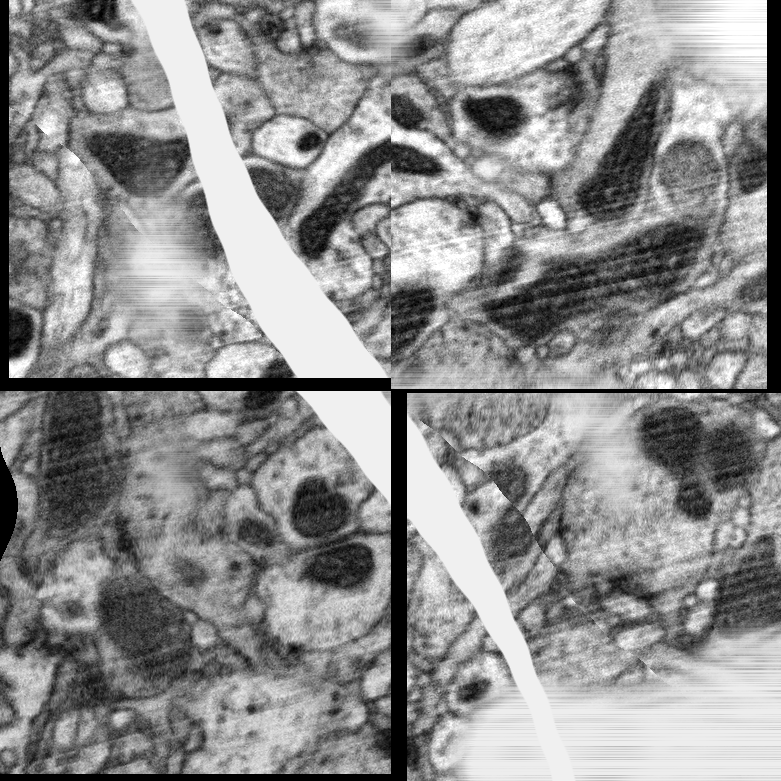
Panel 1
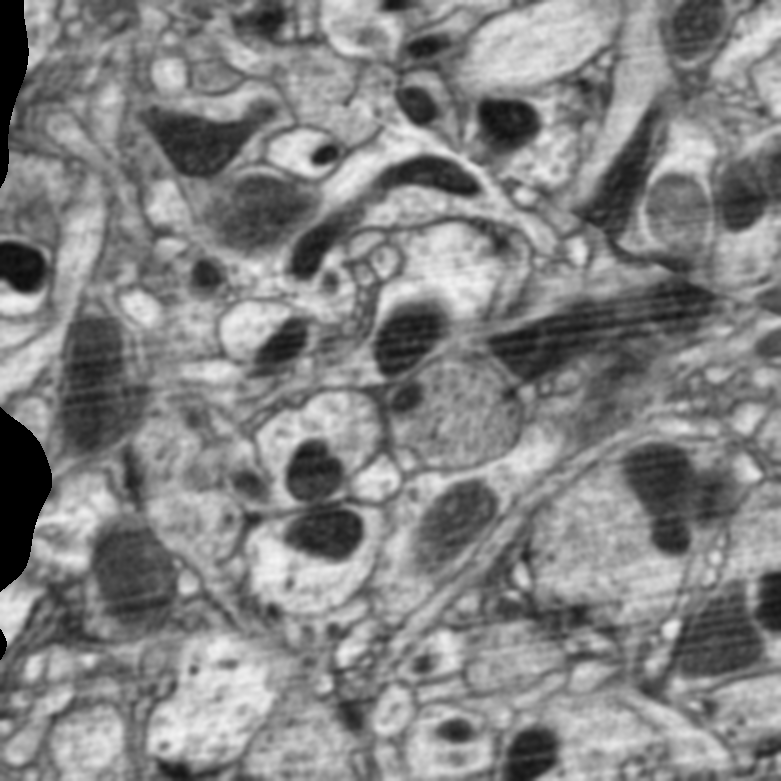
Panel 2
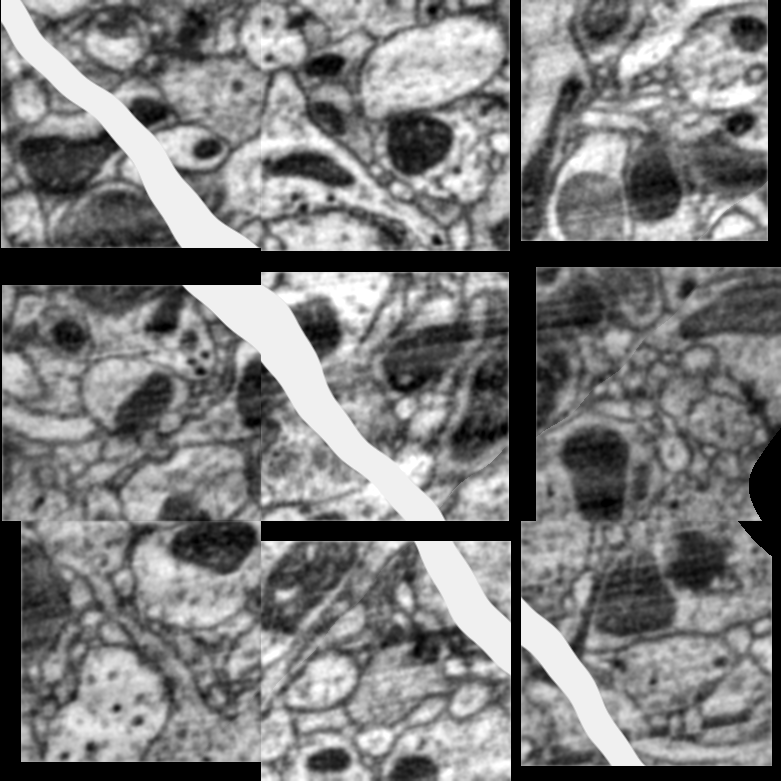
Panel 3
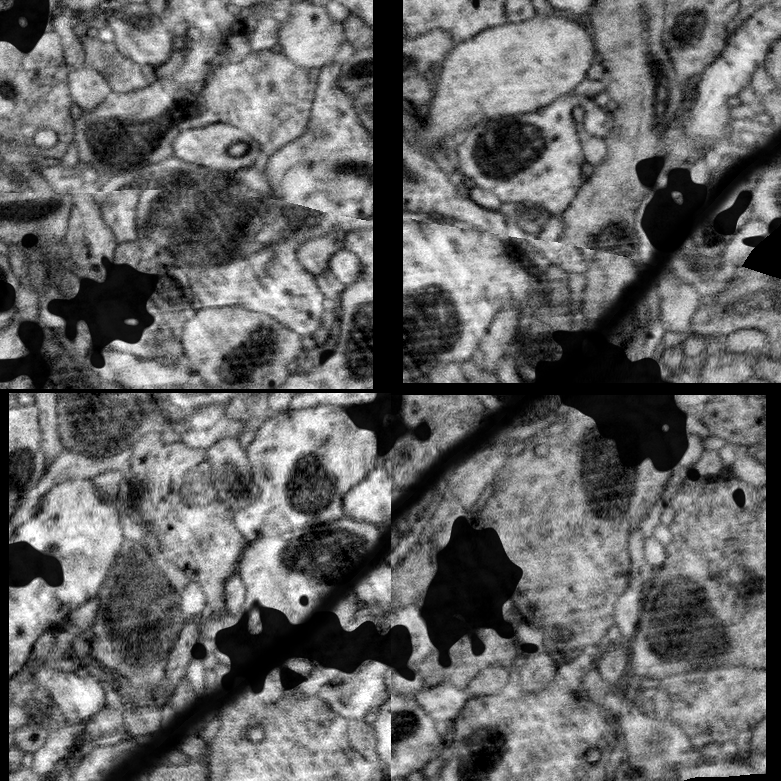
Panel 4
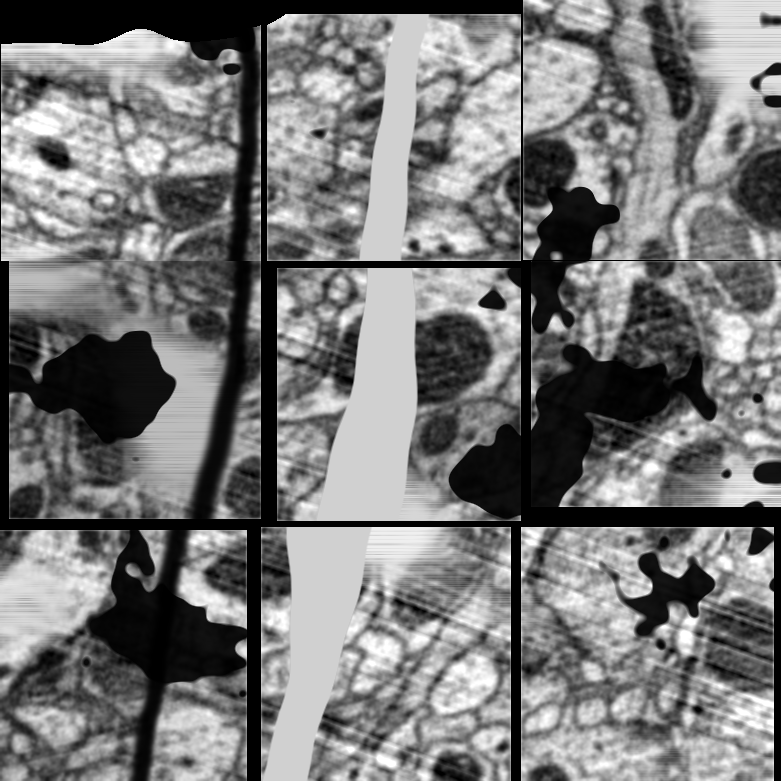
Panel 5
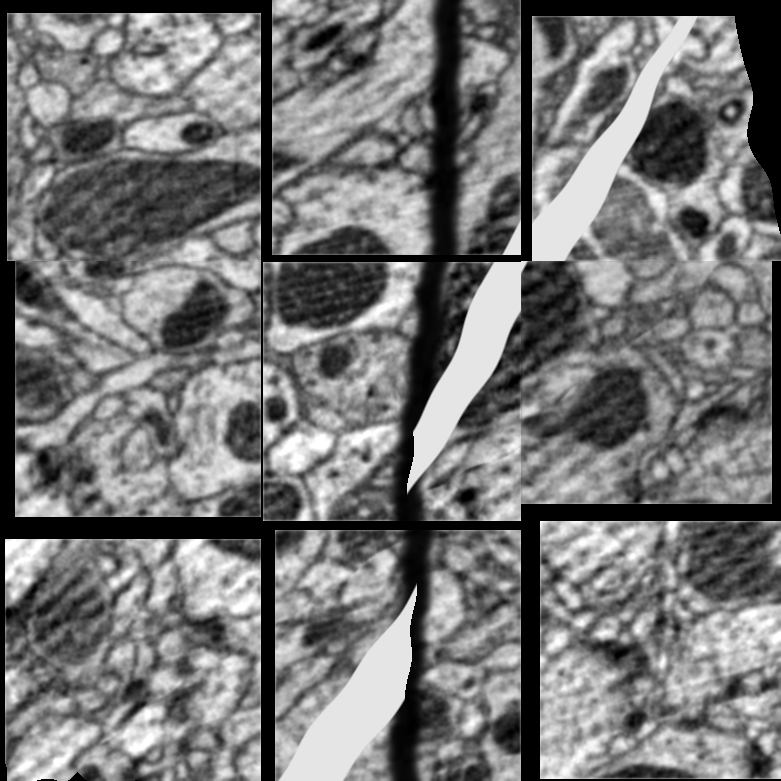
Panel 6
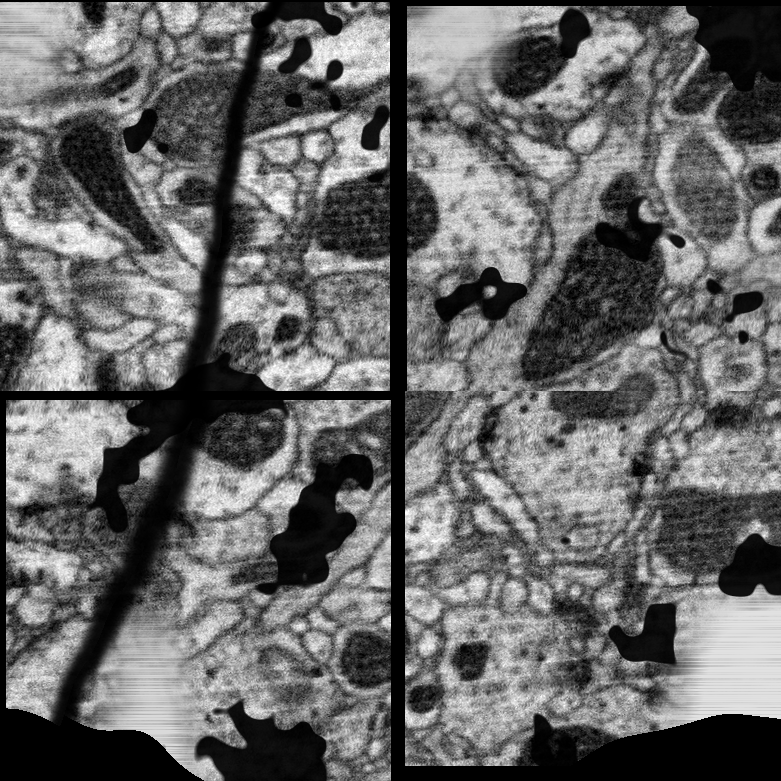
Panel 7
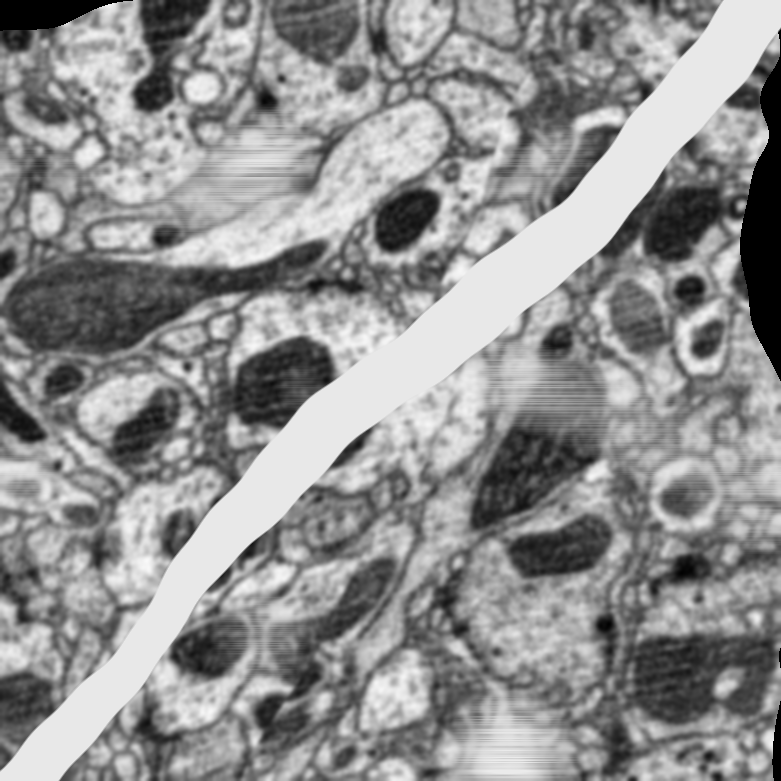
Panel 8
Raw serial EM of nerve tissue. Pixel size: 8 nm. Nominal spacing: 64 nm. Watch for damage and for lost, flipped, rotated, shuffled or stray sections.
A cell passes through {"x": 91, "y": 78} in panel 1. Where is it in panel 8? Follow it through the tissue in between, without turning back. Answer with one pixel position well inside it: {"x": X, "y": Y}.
{"x": 48, "y": 216}

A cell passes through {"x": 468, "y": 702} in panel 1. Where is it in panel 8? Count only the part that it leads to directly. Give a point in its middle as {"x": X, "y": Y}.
{"x": 401, "y": 691}

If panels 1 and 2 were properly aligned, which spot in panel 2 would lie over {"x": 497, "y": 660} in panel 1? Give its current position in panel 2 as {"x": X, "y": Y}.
{"x": 452, "y": 635}

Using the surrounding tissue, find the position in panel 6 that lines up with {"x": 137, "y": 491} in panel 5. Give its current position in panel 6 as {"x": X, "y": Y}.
{"x": 64, "y": 432}

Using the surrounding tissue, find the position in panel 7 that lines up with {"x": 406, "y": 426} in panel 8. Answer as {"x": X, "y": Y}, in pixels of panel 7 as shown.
{"x": 473, "y": 231}

